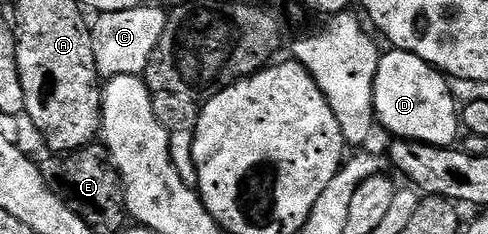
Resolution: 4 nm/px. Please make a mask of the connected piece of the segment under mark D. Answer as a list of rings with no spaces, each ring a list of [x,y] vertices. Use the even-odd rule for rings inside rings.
[[[393,48],[385,51],[380,57],[374,84],[374,102],[379,125],[382,128],[384,126],[395,139],[417,139],[421,144],[434,145],[436,148],[453,147],[459,141],[462,126],[458,104],[456,108],[449,85],[451,83],[443,73],[423,62],[416,54]]]

